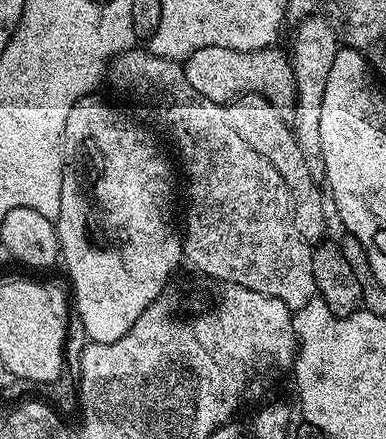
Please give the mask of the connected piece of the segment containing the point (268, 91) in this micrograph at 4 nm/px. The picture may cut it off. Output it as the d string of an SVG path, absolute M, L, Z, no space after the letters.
M201 47L185 58L182 67L193 91L221 106L245 93L259 93L280 107L290 106L296 100L292 58L286 52L283 54L279 47L254 49L248 53L227 47Z

